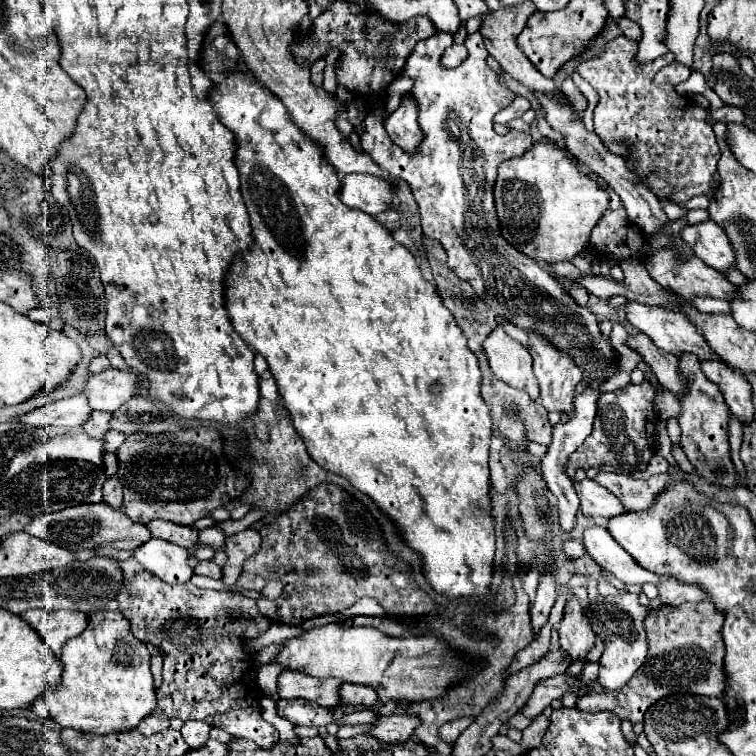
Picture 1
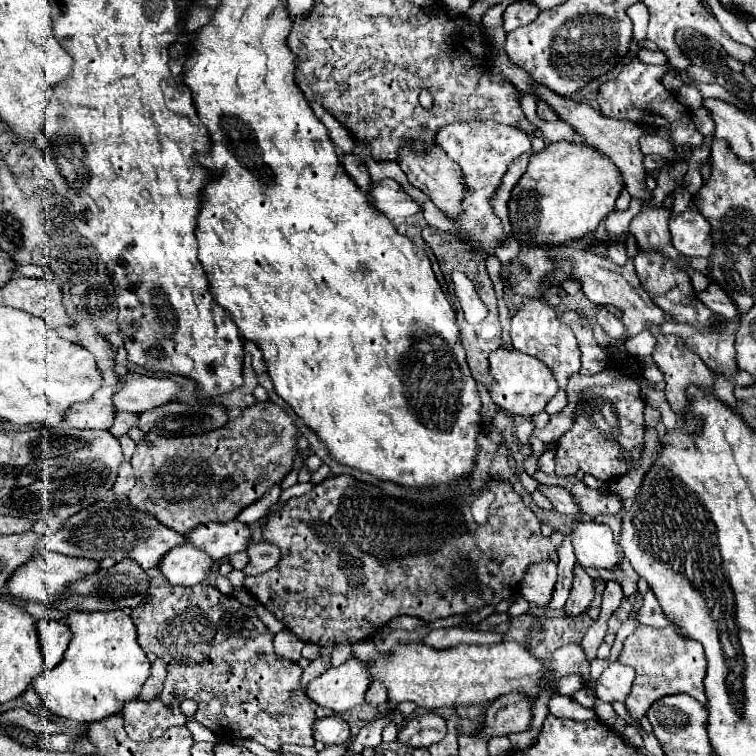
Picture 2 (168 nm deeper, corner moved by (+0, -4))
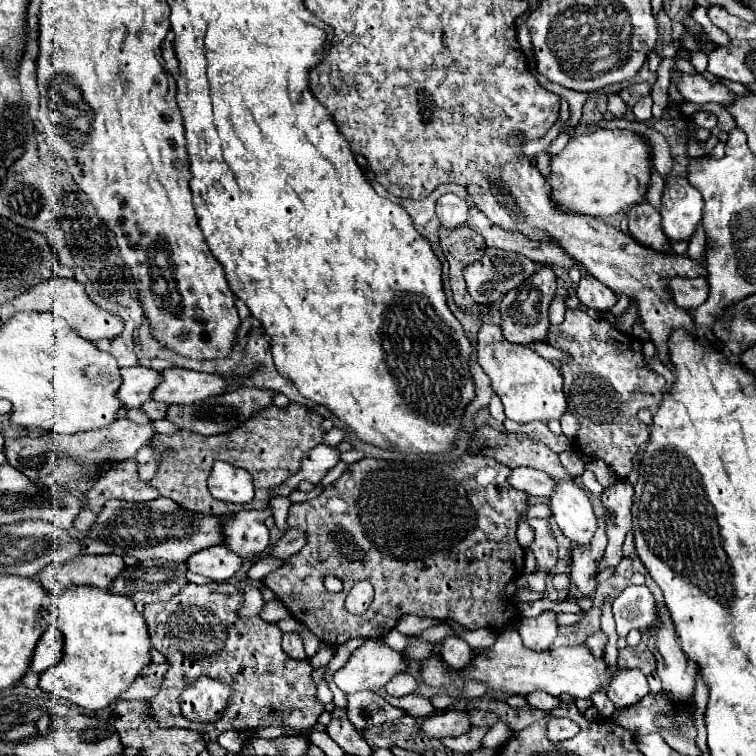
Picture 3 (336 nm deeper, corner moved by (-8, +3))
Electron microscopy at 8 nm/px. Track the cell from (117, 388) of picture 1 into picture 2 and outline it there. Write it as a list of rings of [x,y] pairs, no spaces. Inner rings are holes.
[[[129,373],[121,391],[113,397],[117,411],[143,413],[153,407],[175,401],[175,395],[181,387],[169,377],[149,377],[139,373]]]

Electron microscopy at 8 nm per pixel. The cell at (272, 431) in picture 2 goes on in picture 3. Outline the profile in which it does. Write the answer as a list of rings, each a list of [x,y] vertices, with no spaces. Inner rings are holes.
[[[289,402],[285,408],[265,406],[263,410],[253,412],[241,426],[231,432],[217,436],[201,436],[193,432],[173,432],[173,434],[155,434],[149,440],[149,446],[157,452],[157,474],[149,484],[159,490],[161,496],[175,500],[181,508],[199,512],[205,516],[229,516],[239,510],[265,510],[267,502],[277,486],[287,482],[295,472],[301,470],[303,456],[321,444],[325,430],[321,430],[321,416],[313,414],[309,408]],[[225,460],[233,466],[245,468],[253,476],[255,498],[249,504],[231,504],[221,502],[211,496],[207,488],[207,478],[211,474],[213,462]]]

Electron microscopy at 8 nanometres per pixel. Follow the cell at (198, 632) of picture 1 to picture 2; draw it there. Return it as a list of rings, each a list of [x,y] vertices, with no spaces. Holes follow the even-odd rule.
[[[159,577],[151,581],[149,595],[143,605],[133,609],[131,619],[139,633],[139,645],[145,653],[155,653],[167,663],[167,679],[163,691],[153,701],[129,701],[125,703],[123,719],[125,731],[133,741],[151,741],[157,739],[173,725],[185,725],[187,717],[179,709],[183,699],[197,701],[195,721],[209,727],[217,739],[235,741],[235,739],[255,739],[265,745],[269,751],[281,751],[281,745],[313,745],[313,723],[317,719],[317,705],[303,693],[299,679],[301,667],[289,659],[283,659],[273,649],[273,633],[261,623],[255,609],[245,607],[235,597],[223,595],[217,587],[211,585],[193,585],[181,587],[171,585],[167,579]]]

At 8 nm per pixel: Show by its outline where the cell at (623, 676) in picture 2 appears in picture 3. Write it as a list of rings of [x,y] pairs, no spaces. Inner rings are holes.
[[[637,668],[617,670],[611,684],[607,686],[607,696],[617,708],[627,708],[639,702],[647,692],[647,678]]]

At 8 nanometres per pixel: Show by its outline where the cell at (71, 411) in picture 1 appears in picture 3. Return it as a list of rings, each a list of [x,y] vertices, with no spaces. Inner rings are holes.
[[[131,366],[131,368],[121,368],[121,386],[117,390],[117,396],[123,404],[117,416],[139,408],[143,402],[149,400],[149,392],[153,386],[159,384],[159,372],[143,368],[143,366]]]

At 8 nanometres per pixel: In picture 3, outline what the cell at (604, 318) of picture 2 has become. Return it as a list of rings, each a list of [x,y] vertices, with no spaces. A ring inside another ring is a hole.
[[[583,276],[577,288],[577,298],[583,302],[585,308],[595,308],[599,312],[609,312],[611,306],[617,304],[617,296],[605,288],[597,278],[593,276]]]

